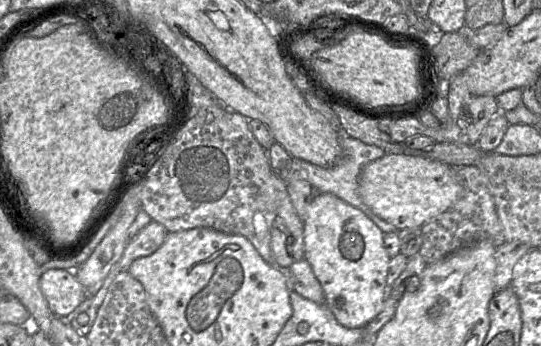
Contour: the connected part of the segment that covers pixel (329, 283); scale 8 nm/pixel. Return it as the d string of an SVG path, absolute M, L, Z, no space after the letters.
M320 193L311 201L303 226L304 257L321 284L325 304L342 326L363 329L382 311L388 298L386 279L390 257L384 247L383 232L361 210L331 193Z

